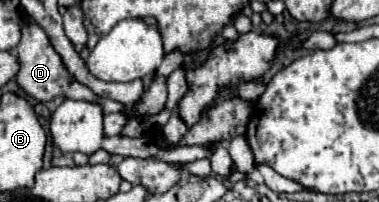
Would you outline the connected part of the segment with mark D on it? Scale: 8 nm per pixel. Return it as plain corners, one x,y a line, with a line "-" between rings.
26,20
24,26
22,26
22,40
16,48
16,56
18,56
18,64
20,64
20,70
16,74
16,82
18,86
28,94
32,96
36,102
48,102
60,94
64,94
66,98
72,98
72,100
86,100
86,102
94,102
94,104
100,104
102,112
104,114
110,114
110,112
120,112
122,110
122,104
120,102
114,102
109,98
100,98
96,96
90,88
82,86
80,82
76,82
66,66
62,64
62,58
58,56
58,52
52,48
46,32
34,22
34,20

